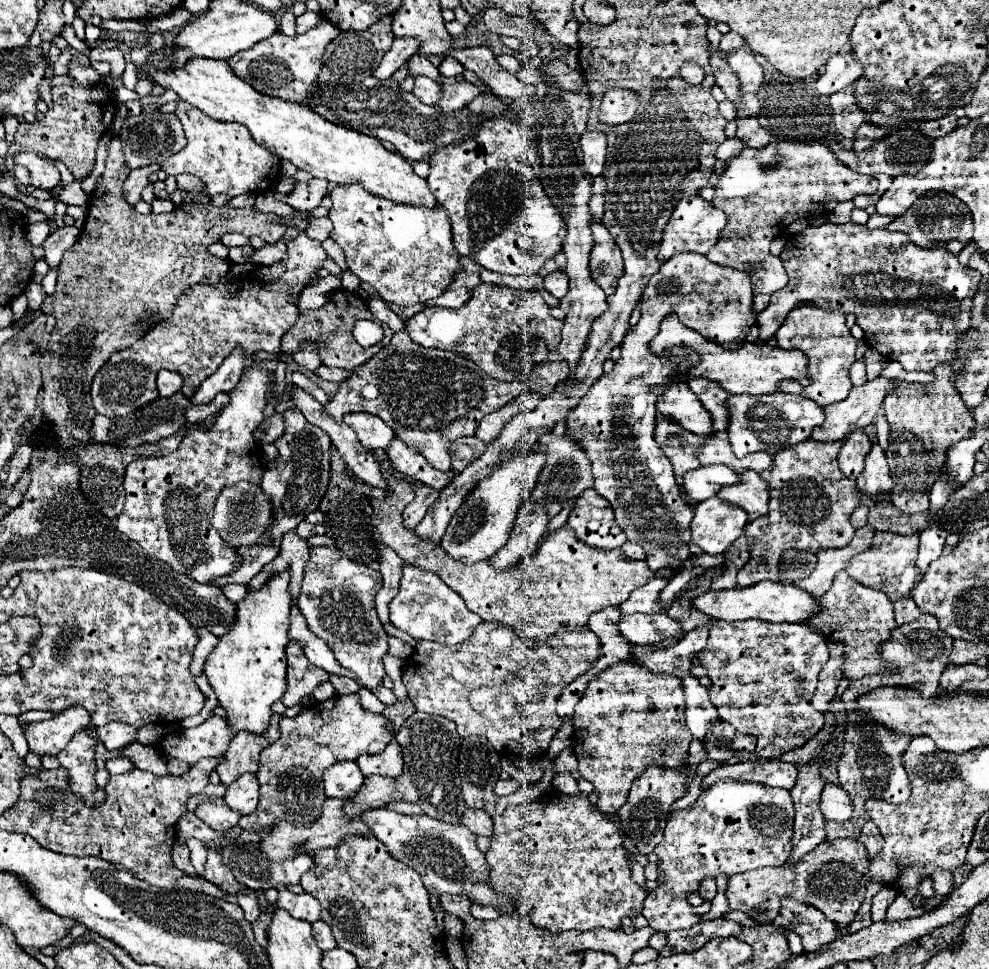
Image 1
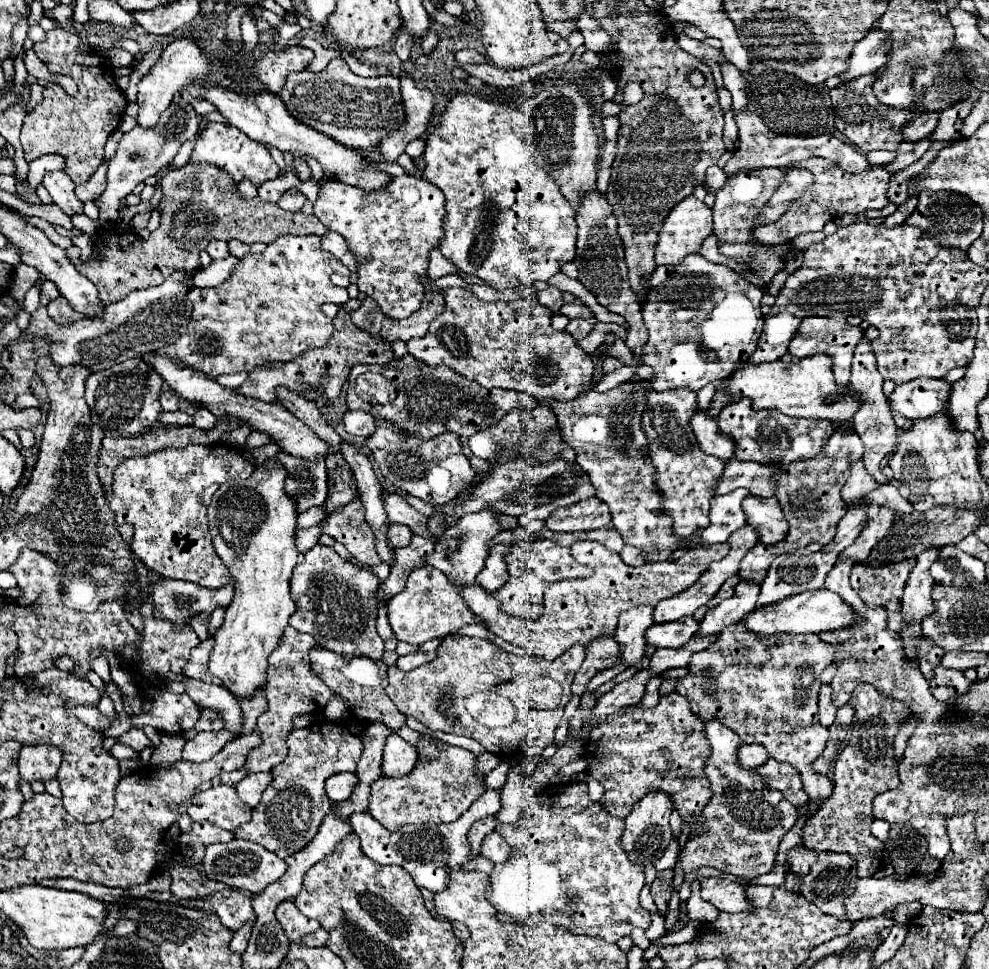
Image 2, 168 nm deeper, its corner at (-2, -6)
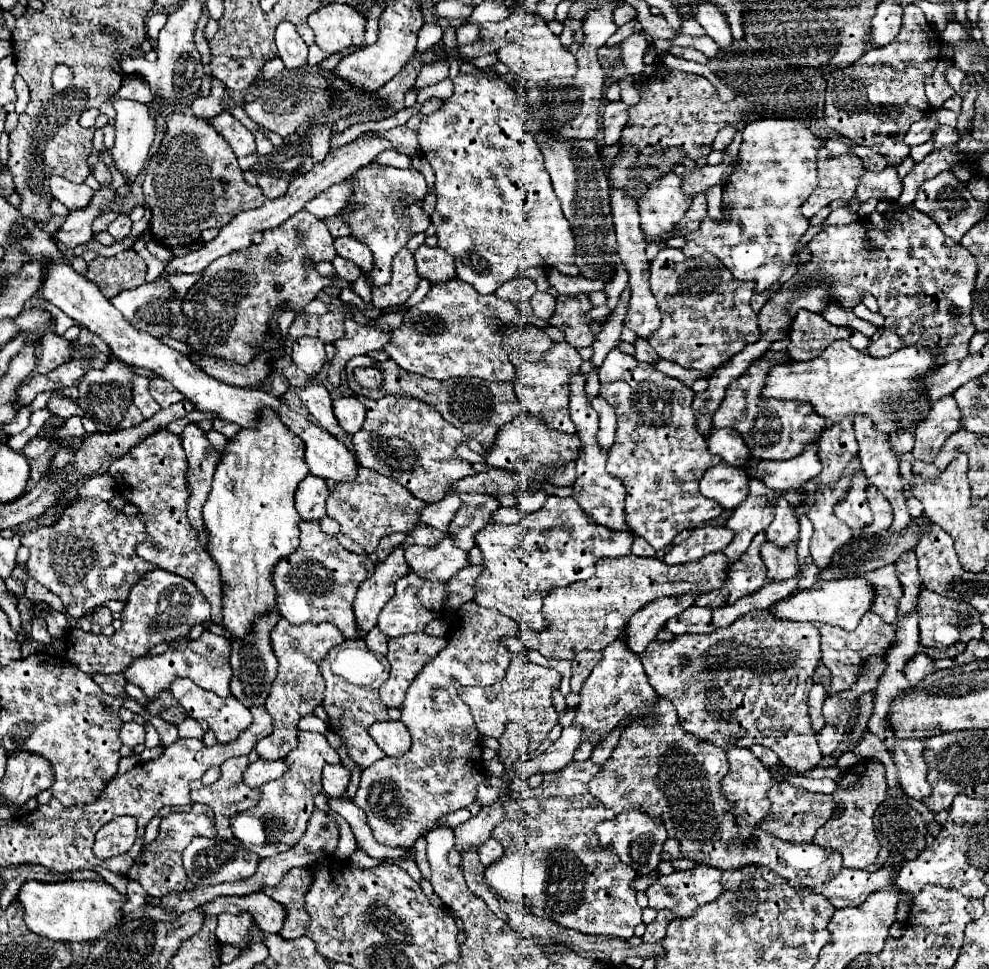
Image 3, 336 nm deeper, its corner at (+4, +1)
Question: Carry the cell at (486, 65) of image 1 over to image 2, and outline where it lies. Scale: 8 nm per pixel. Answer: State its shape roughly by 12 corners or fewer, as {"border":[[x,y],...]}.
{"border":[[459,50],[459,64],[483,64],[485,56],[477,50]]}

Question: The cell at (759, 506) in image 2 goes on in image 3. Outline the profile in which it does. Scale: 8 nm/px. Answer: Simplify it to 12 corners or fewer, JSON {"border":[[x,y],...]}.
{"border":[[785,497],[765,533],[779,549],[799,541],[799,519]]}

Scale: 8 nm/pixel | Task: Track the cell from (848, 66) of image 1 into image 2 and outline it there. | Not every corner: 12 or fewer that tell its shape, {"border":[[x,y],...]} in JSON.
{"border":[[871,30],[847,58],[843,84],[875,74],[885,62],[887,34]]}

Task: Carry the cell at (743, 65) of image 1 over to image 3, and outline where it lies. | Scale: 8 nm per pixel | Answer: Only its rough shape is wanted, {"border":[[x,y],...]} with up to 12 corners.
{"border":[[711,3],[691,7],[693,17],[719,47],[731,45],[725,15]]}

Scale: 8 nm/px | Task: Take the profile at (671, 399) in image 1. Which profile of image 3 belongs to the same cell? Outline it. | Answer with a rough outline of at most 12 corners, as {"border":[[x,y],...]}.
{"border":[[713,429],[709,451],[745,465],[749,447],[733,431]]}

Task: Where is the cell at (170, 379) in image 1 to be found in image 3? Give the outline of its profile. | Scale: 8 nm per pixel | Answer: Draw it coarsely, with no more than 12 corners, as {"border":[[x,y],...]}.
{"border":[[165,379],[149,381],[151,397],[169,407],[183,395]]}

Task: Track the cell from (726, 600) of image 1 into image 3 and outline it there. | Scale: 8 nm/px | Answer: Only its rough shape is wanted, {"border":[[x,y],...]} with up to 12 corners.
{"border":[[865,577],[819,581],[775,603],[779,619],[853,631],[871,609]]}

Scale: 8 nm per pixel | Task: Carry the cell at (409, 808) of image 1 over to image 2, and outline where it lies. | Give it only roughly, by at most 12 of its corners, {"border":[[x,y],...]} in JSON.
{"border":[[429,736],[403,778],[371,786],[369,814],[455,822],[485,792],[473,752]]}

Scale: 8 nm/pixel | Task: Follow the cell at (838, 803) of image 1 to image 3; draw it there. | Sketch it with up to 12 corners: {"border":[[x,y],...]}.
{"border":[[757,609],[639,657],[685,733],[823,757],[819,629]]}

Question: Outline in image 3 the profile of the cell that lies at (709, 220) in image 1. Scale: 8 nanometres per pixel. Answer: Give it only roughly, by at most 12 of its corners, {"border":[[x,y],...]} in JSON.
{"border":[[669,171],[637,205],[643,233],[667,235],[689,209]]}

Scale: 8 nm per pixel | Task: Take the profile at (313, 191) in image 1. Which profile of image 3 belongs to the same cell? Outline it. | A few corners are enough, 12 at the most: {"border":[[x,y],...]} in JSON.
{"border":[[261,175],[257,185],[267,199],[281,197],[289,183]]}

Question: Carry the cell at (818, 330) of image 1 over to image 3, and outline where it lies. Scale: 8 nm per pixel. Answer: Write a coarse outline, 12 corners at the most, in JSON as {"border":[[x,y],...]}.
{"border":[[797,311],[787,351],[815,359],[837,339],[865,351],[871,341],[819,313]]}

